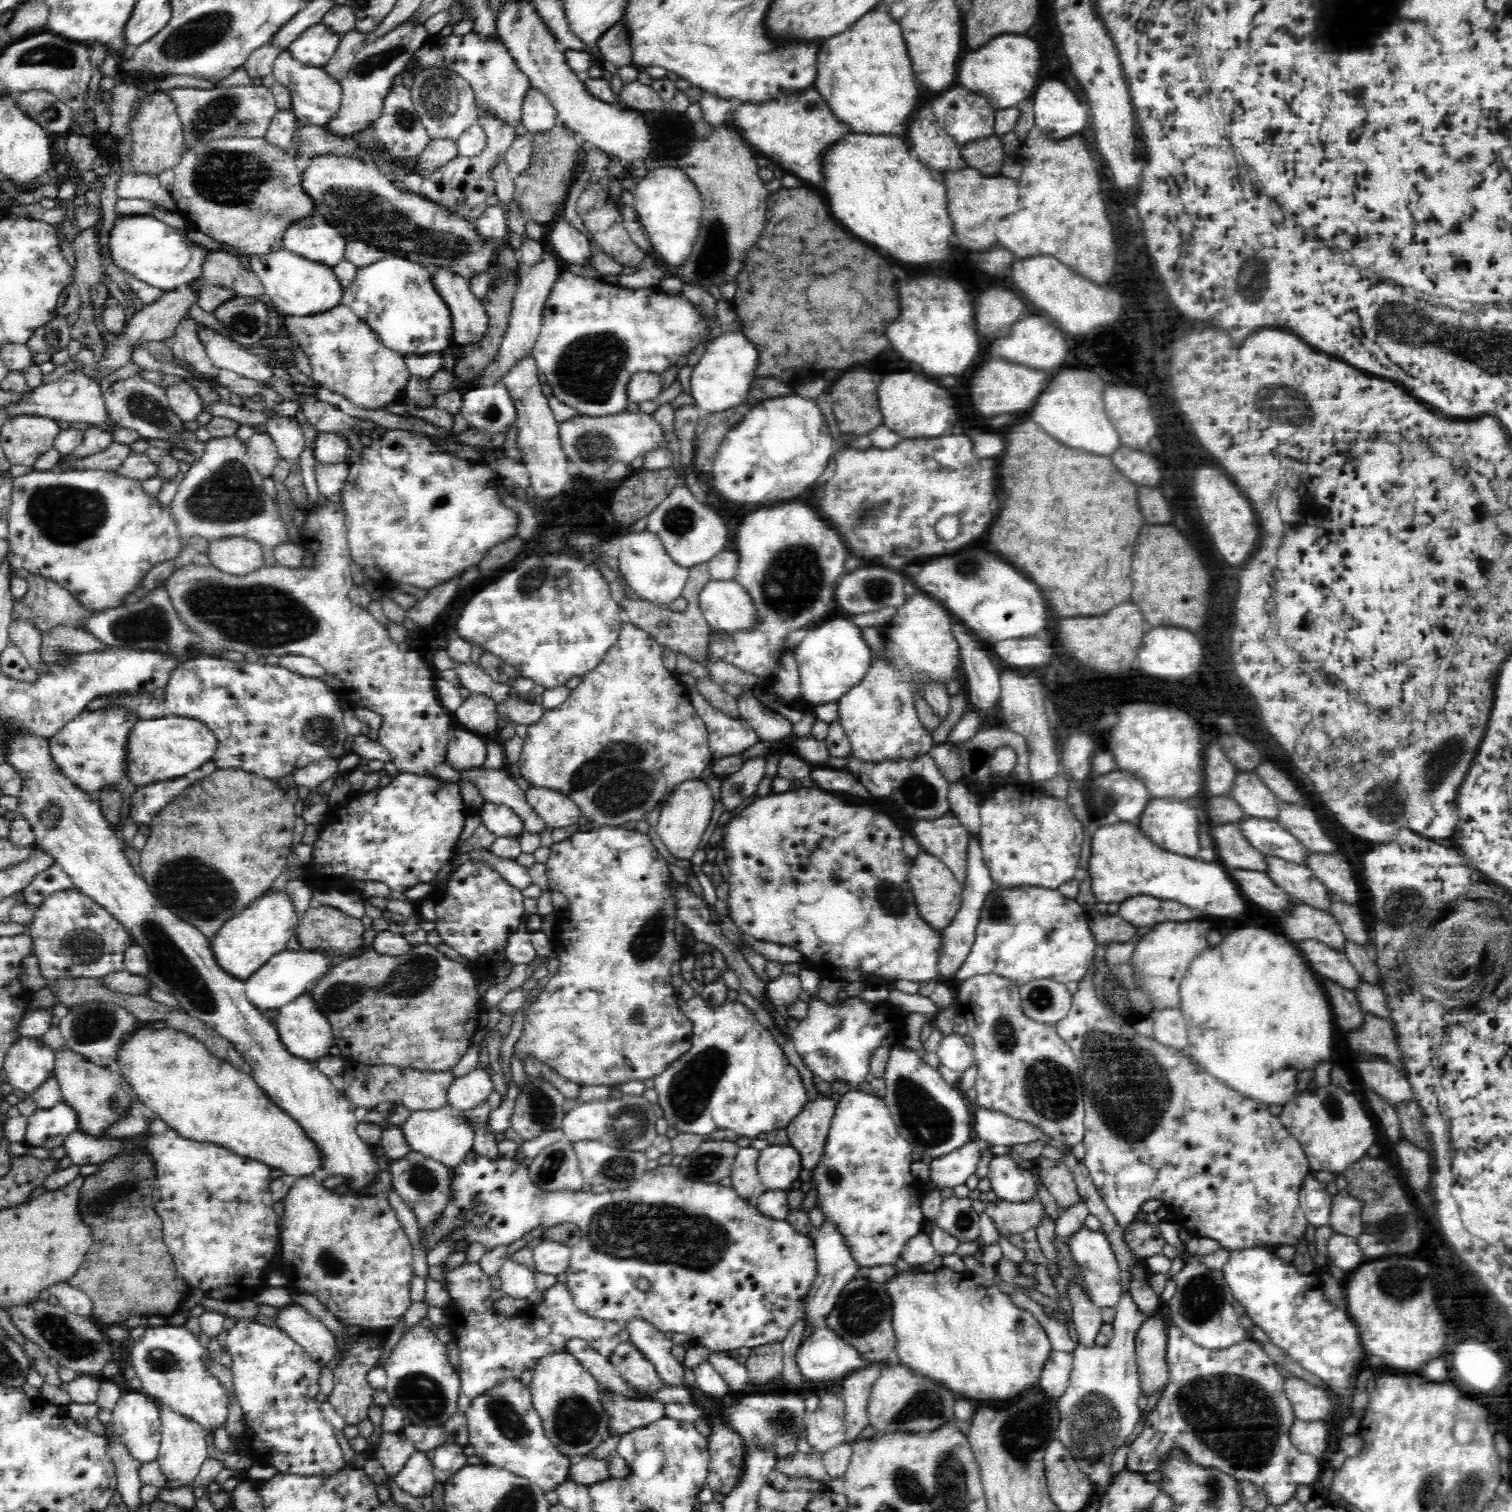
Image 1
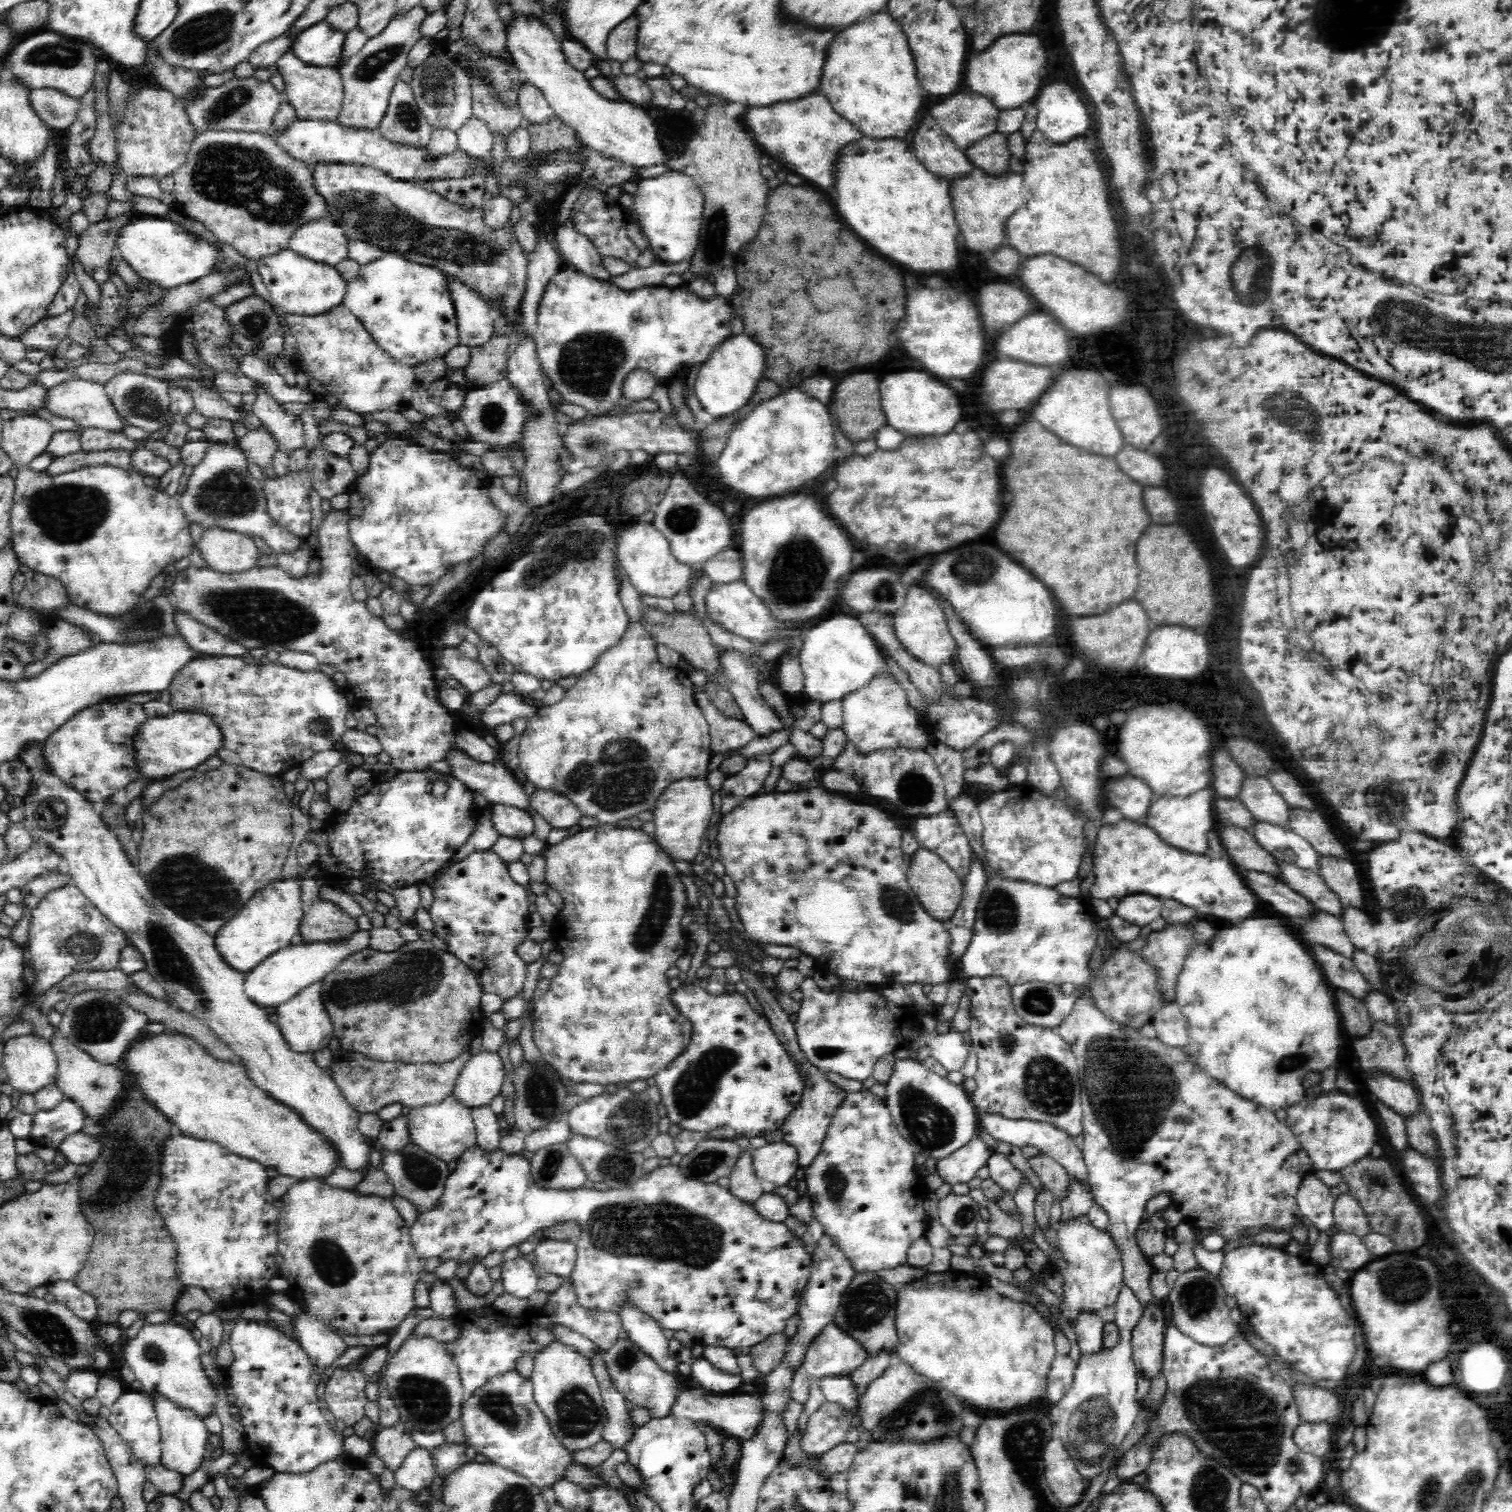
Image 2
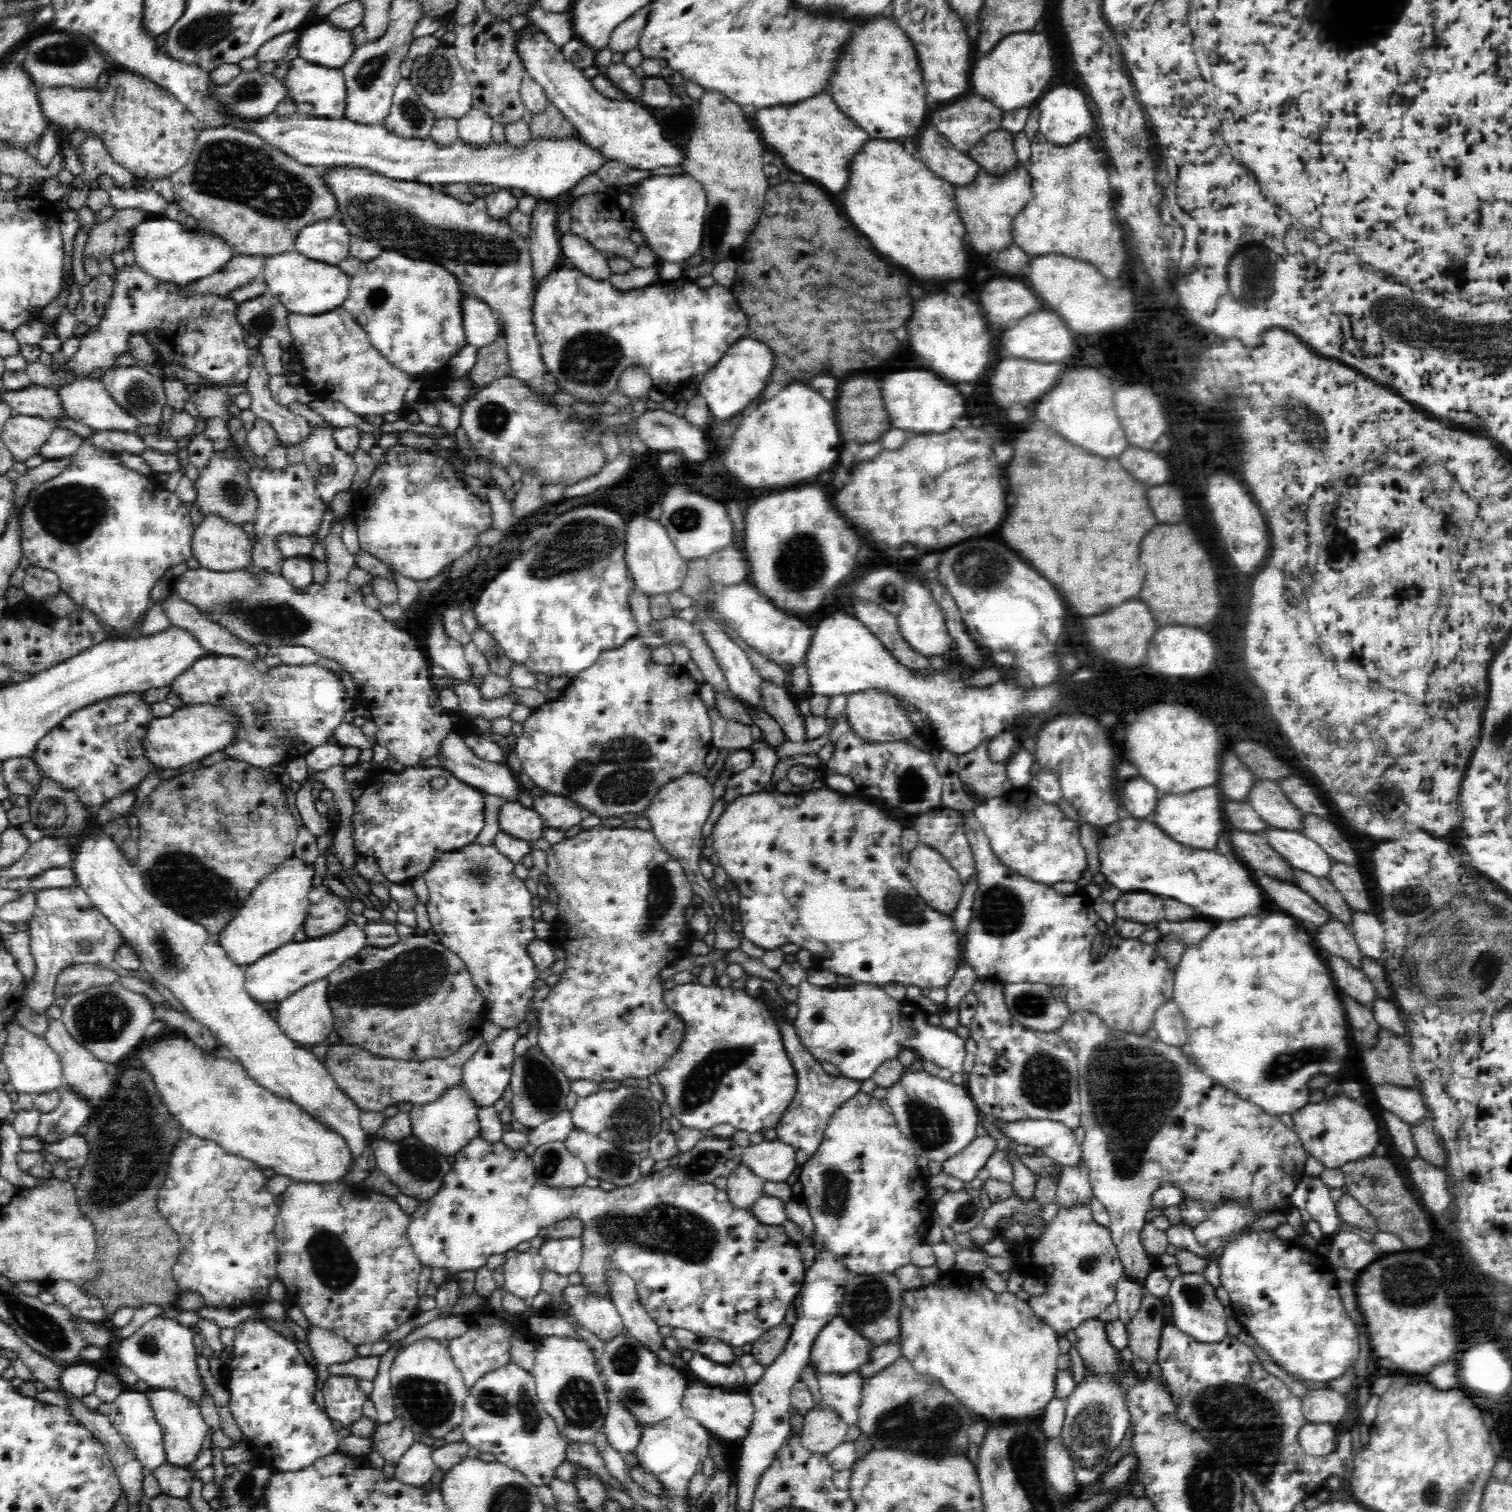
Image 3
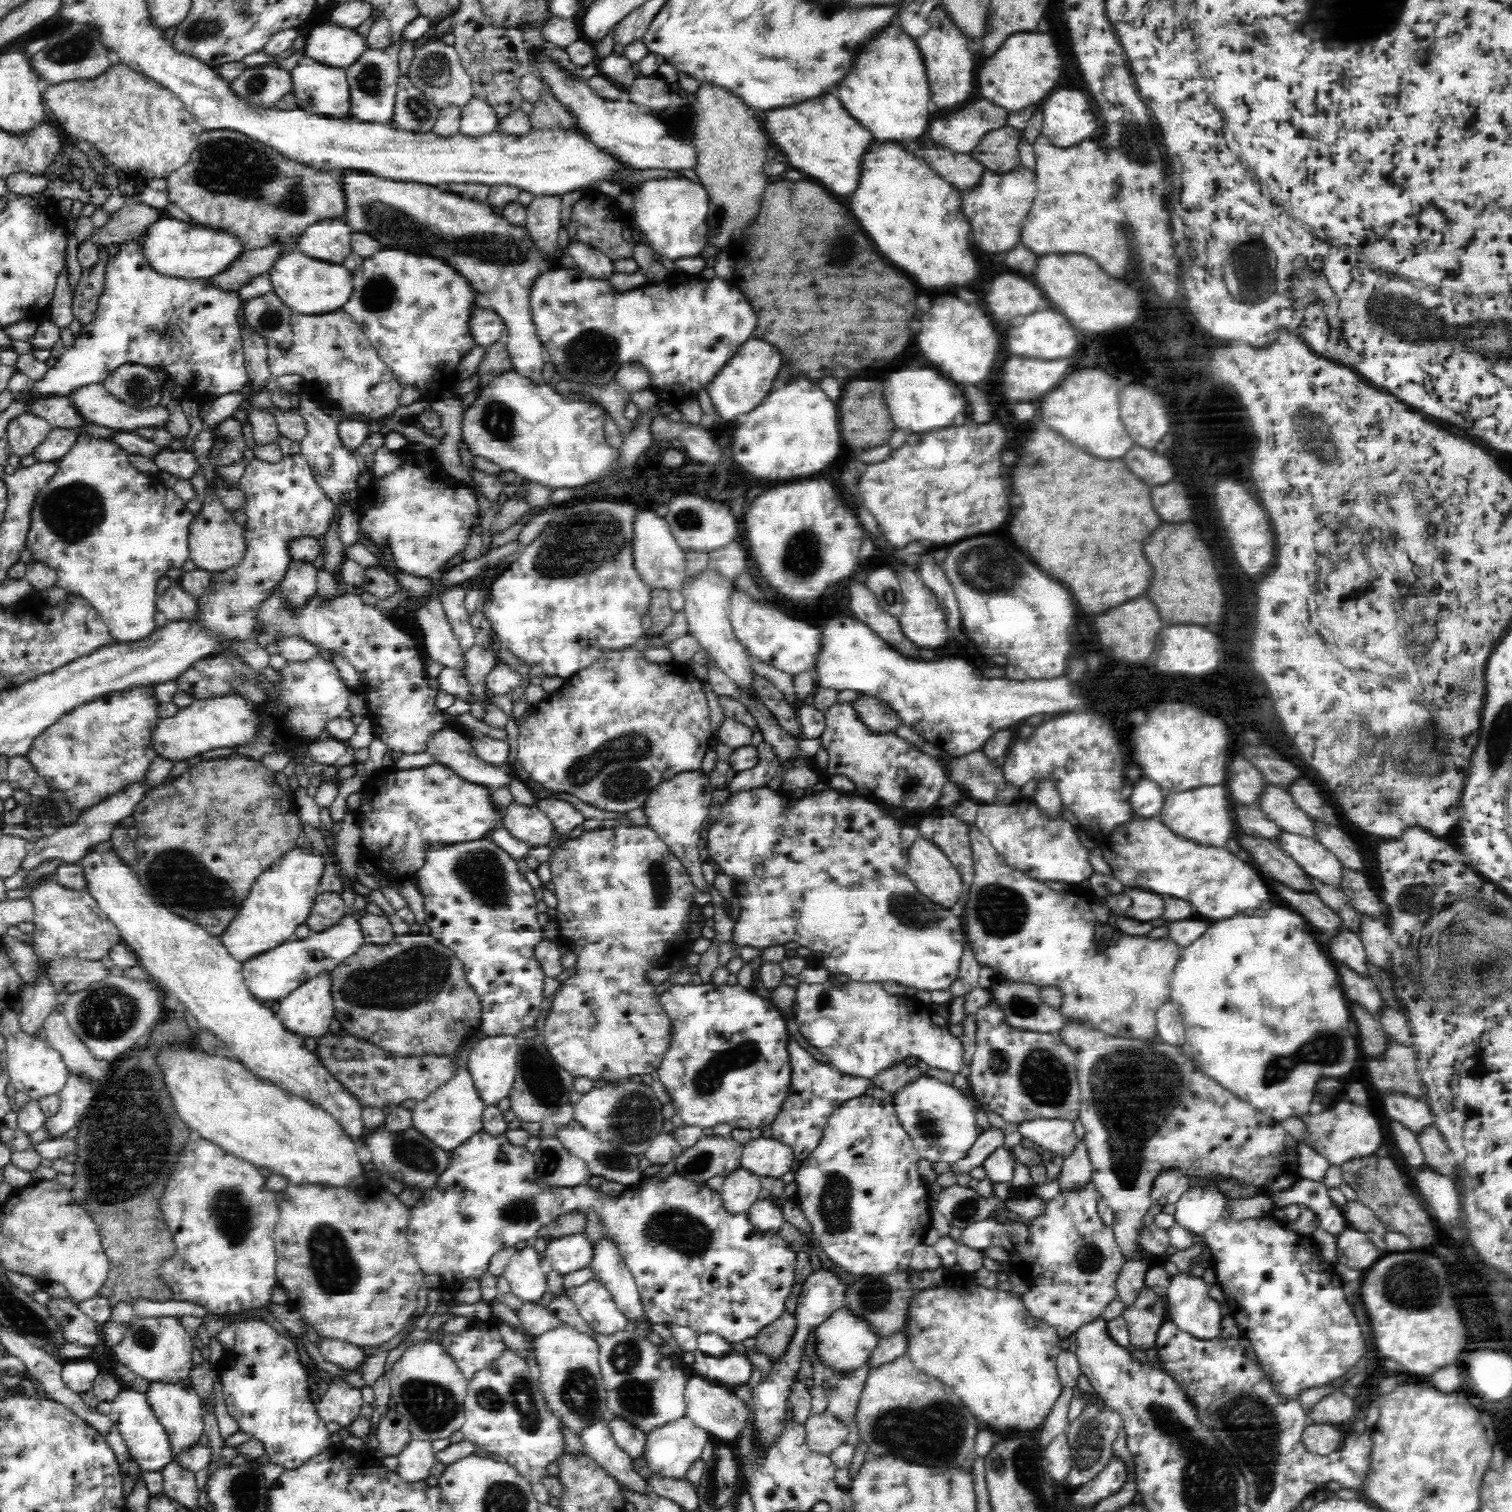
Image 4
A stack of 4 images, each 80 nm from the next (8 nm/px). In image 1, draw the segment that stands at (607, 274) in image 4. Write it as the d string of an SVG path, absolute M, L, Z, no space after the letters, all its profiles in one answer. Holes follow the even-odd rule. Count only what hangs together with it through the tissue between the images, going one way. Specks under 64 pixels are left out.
M565 217L554 220L549 242L563 264L585 266L586 260L590 258L591 246L588 238L570 225Z

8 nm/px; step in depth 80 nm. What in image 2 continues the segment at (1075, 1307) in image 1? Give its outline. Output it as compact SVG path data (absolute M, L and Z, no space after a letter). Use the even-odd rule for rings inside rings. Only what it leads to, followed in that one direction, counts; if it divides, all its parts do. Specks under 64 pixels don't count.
M1084 1309L1073 1327L1078 1340L1078 1352L1084 1356L1103 1352L1103 1327L1105 1323L1094 1310Z

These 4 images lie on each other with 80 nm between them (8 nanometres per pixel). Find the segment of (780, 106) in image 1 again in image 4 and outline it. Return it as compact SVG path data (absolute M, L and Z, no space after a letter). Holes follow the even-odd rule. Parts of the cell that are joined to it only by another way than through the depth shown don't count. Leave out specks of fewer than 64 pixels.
M834 92L811 98L792 108L764 111L764 118L760 120L770 144L782 150L792 168L808 174L808 180L822 185L831 194L844 196L844 200L855 192L860 178L860 156L870 148L874 136L854 117L848 116Z

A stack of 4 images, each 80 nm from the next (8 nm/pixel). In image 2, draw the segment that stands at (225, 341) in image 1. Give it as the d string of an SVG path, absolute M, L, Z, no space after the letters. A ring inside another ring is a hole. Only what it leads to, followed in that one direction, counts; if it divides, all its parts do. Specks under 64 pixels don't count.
M244 353L239 360L239 370L250 380L254 380L269 396L272 396L280 405L286 403L308 403L317 398L315 394L304 392L297 386L290 387L284 382L284 378L277 373L277 370L271 367L254 354Z

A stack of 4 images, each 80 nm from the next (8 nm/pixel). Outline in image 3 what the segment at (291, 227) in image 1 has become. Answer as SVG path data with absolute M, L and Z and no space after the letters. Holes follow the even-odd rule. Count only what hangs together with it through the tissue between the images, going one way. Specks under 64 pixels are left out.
M336 217L304 226L296 234L295 250L306 258L337 266L348 258L350 233Z

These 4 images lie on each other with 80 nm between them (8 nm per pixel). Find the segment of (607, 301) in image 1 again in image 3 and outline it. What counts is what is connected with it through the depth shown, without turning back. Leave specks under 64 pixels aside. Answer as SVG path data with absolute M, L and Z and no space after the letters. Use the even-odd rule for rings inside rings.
M561 265L544 277L535 290L533 325L545 370L556 379L558 389L572 395L578 403L600 409L600 405L606 404L606 398L618 390L626 368L644 367L652 378L654 388L662 390L667 396L682 390L696 378L701 379L720 362L720 356L744 335L748 316L740 310L735 295L720 285L715 284L702 292L693 280L682 276L682 280L676 282L676 290L664 281L664 286L656 284L622 291L609 280L590 278L576 268Z

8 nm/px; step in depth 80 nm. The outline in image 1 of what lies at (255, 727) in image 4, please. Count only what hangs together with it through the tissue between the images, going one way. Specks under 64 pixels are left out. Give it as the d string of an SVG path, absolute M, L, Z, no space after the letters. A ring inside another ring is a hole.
M171 715L164 718L137 720L136 724L132 726L126 742L125 783L131 783L136 789L139 789L150 783L183 777L210 761L215 752L216 737L212 736L212 730L208 729L208 726L198 719Z

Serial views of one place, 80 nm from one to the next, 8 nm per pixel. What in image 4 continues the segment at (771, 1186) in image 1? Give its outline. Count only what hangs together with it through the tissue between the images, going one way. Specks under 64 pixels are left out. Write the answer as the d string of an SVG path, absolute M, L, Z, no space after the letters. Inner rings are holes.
M771 1138L750 1139L741 1154L741 1167L759 1177L781 1179L790 1172L795 1156L791 1146Z

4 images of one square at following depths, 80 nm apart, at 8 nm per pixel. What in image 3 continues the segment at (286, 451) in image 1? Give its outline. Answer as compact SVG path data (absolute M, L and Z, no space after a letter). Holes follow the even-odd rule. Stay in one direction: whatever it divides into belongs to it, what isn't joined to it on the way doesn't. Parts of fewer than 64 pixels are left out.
M262 354L249 356L250 376L245 382L248 393L252 395L252 412L266 422L277 435L279 445L284 449L298 446L311 434L308 421L296 416L288 407L277 404L269 392L269 374L265 371Z

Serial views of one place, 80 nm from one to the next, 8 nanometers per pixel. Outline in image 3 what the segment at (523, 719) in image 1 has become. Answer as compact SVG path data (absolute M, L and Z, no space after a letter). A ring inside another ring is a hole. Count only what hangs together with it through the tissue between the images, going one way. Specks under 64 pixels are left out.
M453 679L448 685L459 698L459 715L472 717L485 726L498 717L510 718L510 713L518 704L512 691L504 696L486 700L480 697L478 686L468 685L460 679Z

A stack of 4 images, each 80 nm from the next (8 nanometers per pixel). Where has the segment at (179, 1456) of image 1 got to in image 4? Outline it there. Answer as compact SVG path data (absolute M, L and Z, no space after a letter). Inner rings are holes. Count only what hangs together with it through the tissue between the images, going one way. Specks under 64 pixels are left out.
M153 1382L145 1394L155 1417L164 1427L164 1430L167 1431L173 1461L178 1462L177 1456L198 1444L200 1436L205 1433L203 1406L201 1406L200 1398L190 1383Z

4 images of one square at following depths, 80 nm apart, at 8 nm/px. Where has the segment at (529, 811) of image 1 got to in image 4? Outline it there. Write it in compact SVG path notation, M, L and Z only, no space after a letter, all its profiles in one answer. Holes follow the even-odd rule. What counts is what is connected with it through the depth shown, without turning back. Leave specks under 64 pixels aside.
M455 725L443 728L443 731L428 739L427 752L435 758L436 763L443 763L444 766L458 773L464 780L485 786L488 790L502 787L509 788L512 776L510 768L506 764L494 765L487 763L476 756L467 735Z

